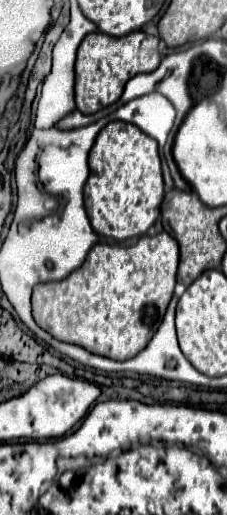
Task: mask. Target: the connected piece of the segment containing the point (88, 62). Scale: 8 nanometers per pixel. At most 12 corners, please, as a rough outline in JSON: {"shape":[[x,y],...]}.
{"shape":[[89,33],[75,61],[85,115],[159,67],[159,37]]}

